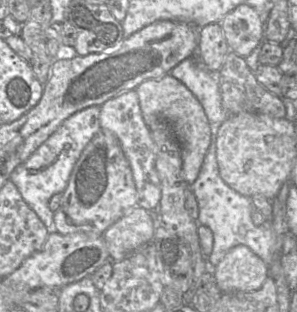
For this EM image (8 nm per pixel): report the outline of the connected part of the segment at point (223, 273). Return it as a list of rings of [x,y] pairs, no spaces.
[[[245,245],[226,253],[213,273],[222,293],[255,291],[269,276],[269,266]]]

